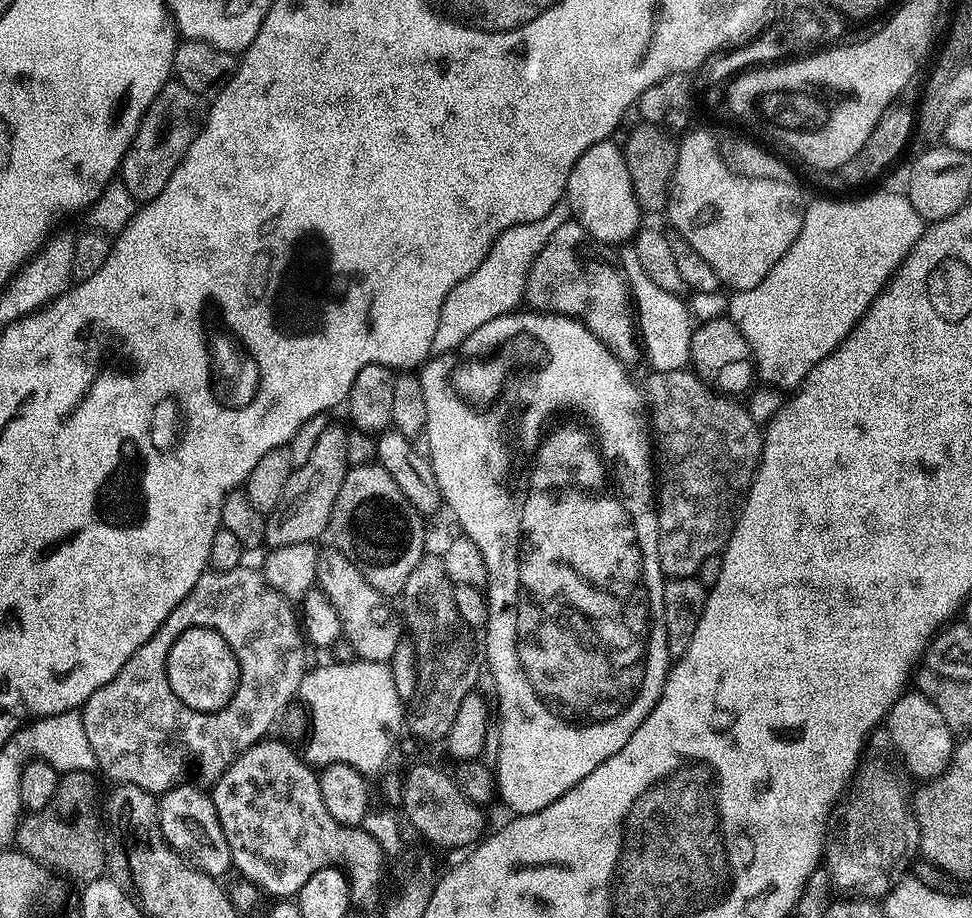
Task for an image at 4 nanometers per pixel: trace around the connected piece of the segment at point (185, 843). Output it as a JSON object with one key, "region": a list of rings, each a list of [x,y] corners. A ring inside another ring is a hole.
{"region":[[[177,784],[159,797],[160,833],[165,842],[197,872],[204,872],[213,878],[224,878],[232,868],[230,850],[226,846],[226,838],[222,834],[211,795],[205,789],[203,792],[202,789],[195,788],[194,784]]]}

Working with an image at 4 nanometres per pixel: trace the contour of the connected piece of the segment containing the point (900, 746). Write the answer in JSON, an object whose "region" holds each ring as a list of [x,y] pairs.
{"region":[[[915,690],[905,691],[888,712],[886,727],[903,759],[904,767],[917,781],[927,782],[941,776],[946,770],[952,757],[954,733],[930,698]]]}

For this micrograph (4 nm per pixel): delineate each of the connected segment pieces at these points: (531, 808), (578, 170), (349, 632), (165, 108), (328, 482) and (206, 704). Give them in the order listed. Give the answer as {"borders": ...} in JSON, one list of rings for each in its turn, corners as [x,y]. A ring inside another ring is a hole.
{"borders":[[[[524,311],[507,312],[505,316],[494,318],[494,322],[486,322],[486,326],[474,330],[474,334],[470,334],[470,338],[466,338],[466,342],[462,342],[462,346],[458,346],[453,352],[433,355],[418,372],[422,394],[426,397],[426,426],[424,427],[426,437],[428,436],[426,455],[432,461],[432,469],[438,478],[443,503],[446,508],[449,508],[456,515],[456,520],[460,523],[459,531],[463,535],[469,536],[474,542],[474,546],[478,546],[478,550],[482,550],[482,558],[486,558],[488,626],[483,633],[483,636],[485,636],[484,642],[482,638],[482,644],[483,647],[484,644],[488,647],[486,668],[487,671],[488,668],[492,671],[492,680],[496,683],[497,694],[500,695],[500,749],[496,752],[494,771],[499,799],[501,801],[504,799],[505,806],[510,810],[509,813],[518,816],[534,814],[546,806],[550,806],[555,800],[562,798],[562,794],[566,794],[574,785],[582,782],[582,778],[586,778],[586,774],[590,774],[595,768],[602,766],[602,762],[606,762],[606,758],[614,758],[614,754],[618,754],[618,750],[622,750],[622,746],[626,746],[626,742],[630,742],[630,734],[634,734],[634,730],[638,730],[638,726],[647,718],[650,710],[654,710],[654,706],[664,689],[664,683],[668,680],[668,669],[670,667],[670,657],[666,646],[666,626],[664,625],[666,577],[664,571],[660,569],[660,559],[658,558],[660,522],[658,508],[654,503],[654,436],[650,431],[650,412],[646,407],[645,393],[642,391],[640,384],[636,385],[628,377],[628,372],[624,369],[625,361],[621,357],[615,356],[585,324],[579,324],[568,316],[557,316],[555,312]]],[[[610,140],[595,143],[582,154],[571,171],[565,199],[573,209],[580,208],[579,223],[595,240],[609,246],[620,246],[635,237],[642,224],[642,213],[634,198],[624,153],[618,144],[612,143]]],[[[339,554],[331,555],[323,557],[316,578],[319,589],[328,595],[328,601],[338,614],[343,639],[354,646],[357,657],[361,660],[379,664],[391,661],[394,650],[402,643],[402,620],[397,609],[392,609],[393,601],[374,590],[374,586],[366,582],[362,570],[358,570],[358,566],[350,562],[350,558]]],[[[169,82],[146,110],[136,136],[126,150],[124,161],[120,163],[118,173],[119,183],[124,184],[126,190],[130,190],[130,194],[137,202],[158,198],[166,182],[170,182],[170,174],[174,174],[186,150],[190,150],[206,119],[205,105],[200,104],[203,104],[201,97],[186,90],[186,86],[178,82]]],[[[330,426],[318,438],[310,458],[306,458],[302,466],[292,469],[278,506],[267,513],[264,521],[264,544],[273,549],[294,546],[294,542],[319,541],[319,536],[329,531],[334,502],[338,498],[338,490],[342,490],[342,482],[349,467],[345,429]]],[[[191,628],[176,637],[174,646],[168,648],[168,661],[164,669],[170,682],[170,690],[174,690],[183,704],[199,712],[217,712],[236,695],[236,685],[240,683],[240,667],[230,646],[222,638],[222,634],[213,632],[211,628]]]]}

